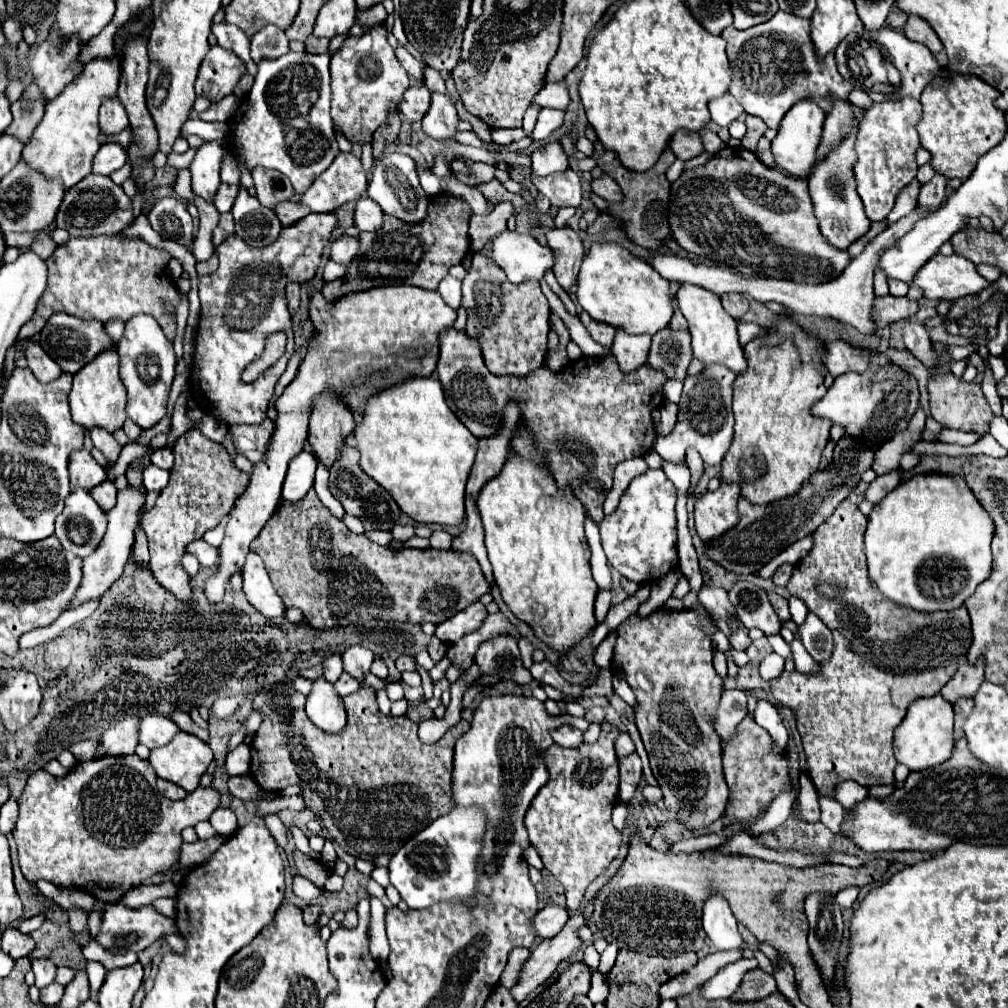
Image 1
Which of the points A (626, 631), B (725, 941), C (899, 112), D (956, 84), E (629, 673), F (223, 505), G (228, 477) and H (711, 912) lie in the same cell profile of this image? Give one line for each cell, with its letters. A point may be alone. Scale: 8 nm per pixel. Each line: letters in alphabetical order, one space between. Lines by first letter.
A E
B H
C
D
F G

